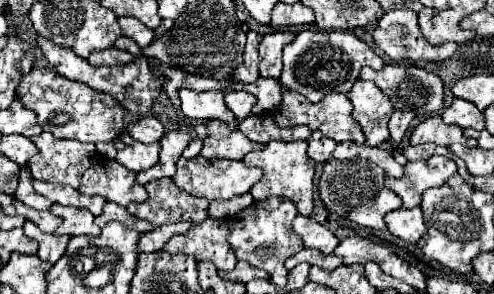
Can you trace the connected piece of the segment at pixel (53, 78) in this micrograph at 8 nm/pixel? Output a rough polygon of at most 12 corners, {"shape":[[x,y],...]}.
{"shape":[[53,69],[19,81],[21,103],[57,139],[109,143],[125,127],[107,93]]}

